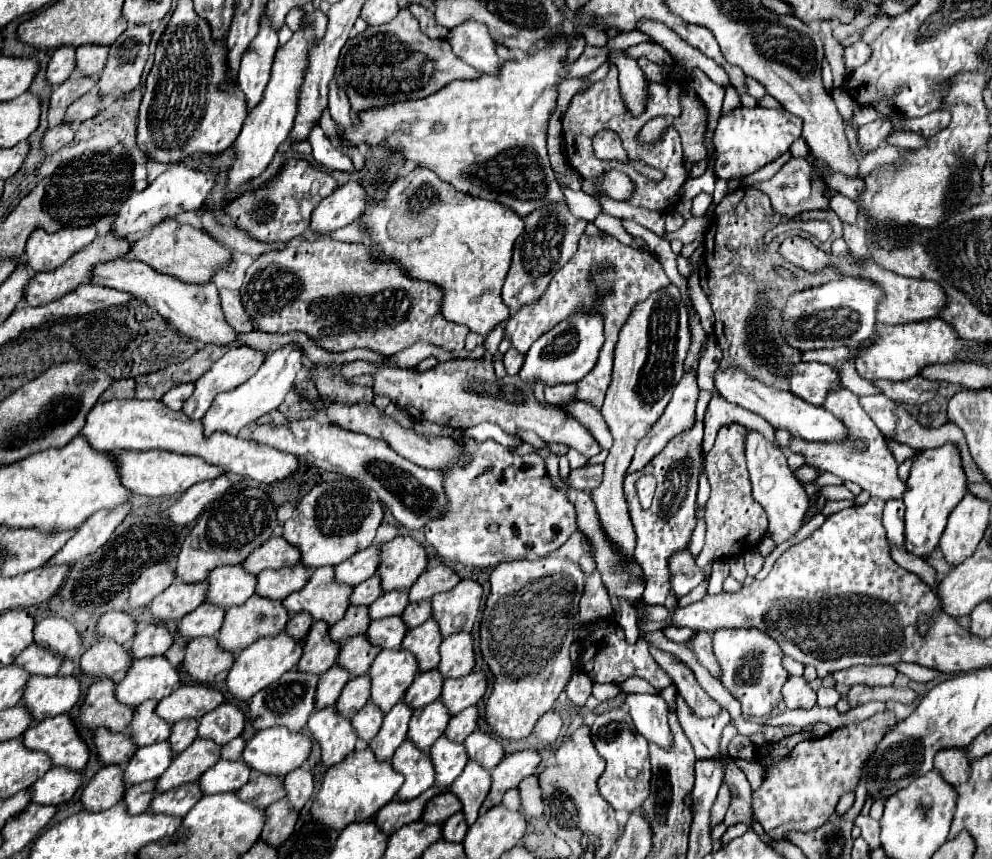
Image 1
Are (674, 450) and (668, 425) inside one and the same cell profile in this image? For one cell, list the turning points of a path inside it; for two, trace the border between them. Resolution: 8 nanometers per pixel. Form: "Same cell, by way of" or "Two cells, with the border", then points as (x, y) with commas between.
Two cells, with the border (626, 476), (643, 470), (665, 448), (669, 440), (694, 426), (696, 403), (700, 389)

